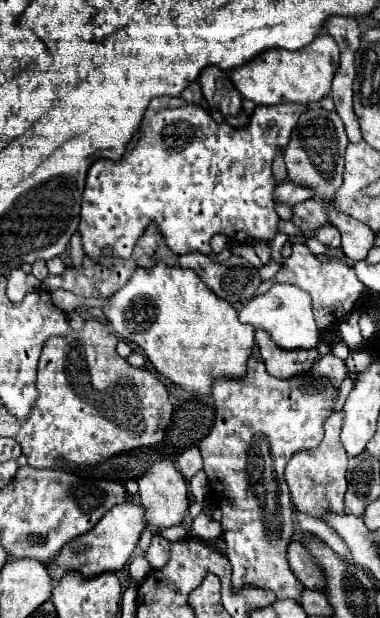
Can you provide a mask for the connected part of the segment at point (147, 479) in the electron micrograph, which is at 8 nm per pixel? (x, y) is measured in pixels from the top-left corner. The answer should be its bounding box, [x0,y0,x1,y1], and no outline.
[138,460,188,532]

